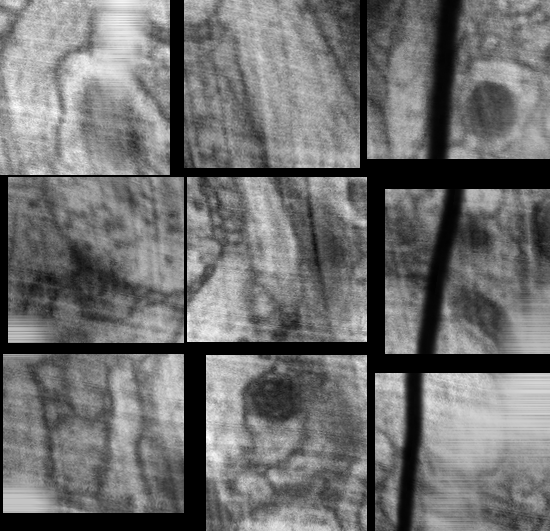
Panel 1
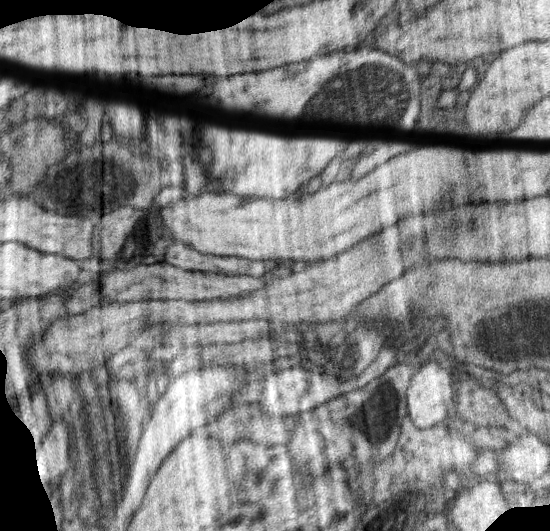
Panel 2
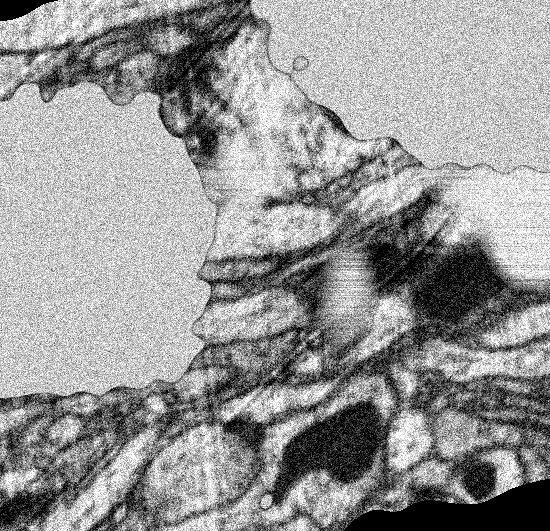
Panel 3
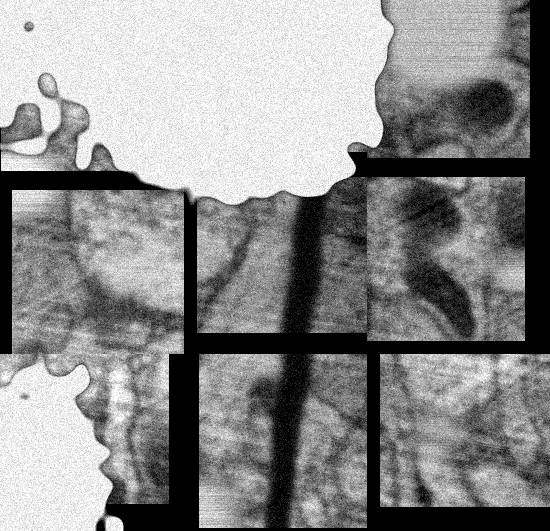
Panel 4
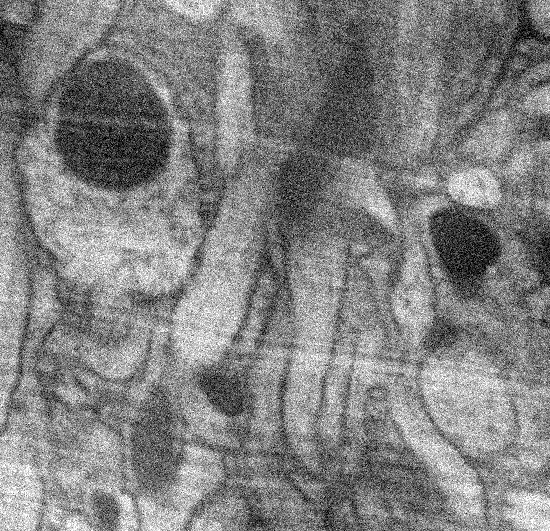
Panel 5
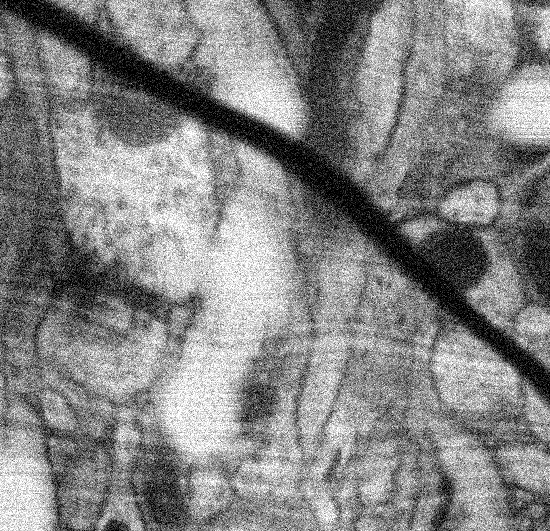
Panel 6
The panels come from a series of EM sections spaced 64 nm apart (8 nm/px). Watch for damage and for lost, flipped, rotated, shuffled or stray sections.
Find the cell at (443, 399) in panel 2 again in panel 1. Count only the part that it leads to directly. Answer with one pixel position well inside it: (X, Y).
(474, 195)

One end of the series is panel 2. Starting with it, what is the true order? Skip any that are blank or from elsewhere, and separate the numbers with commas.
2, 5, 3, 6, 4, 1

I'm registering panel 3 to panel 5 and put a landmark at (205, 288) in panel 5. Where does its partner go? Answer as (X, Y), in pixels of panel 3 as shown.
(239, 218)

